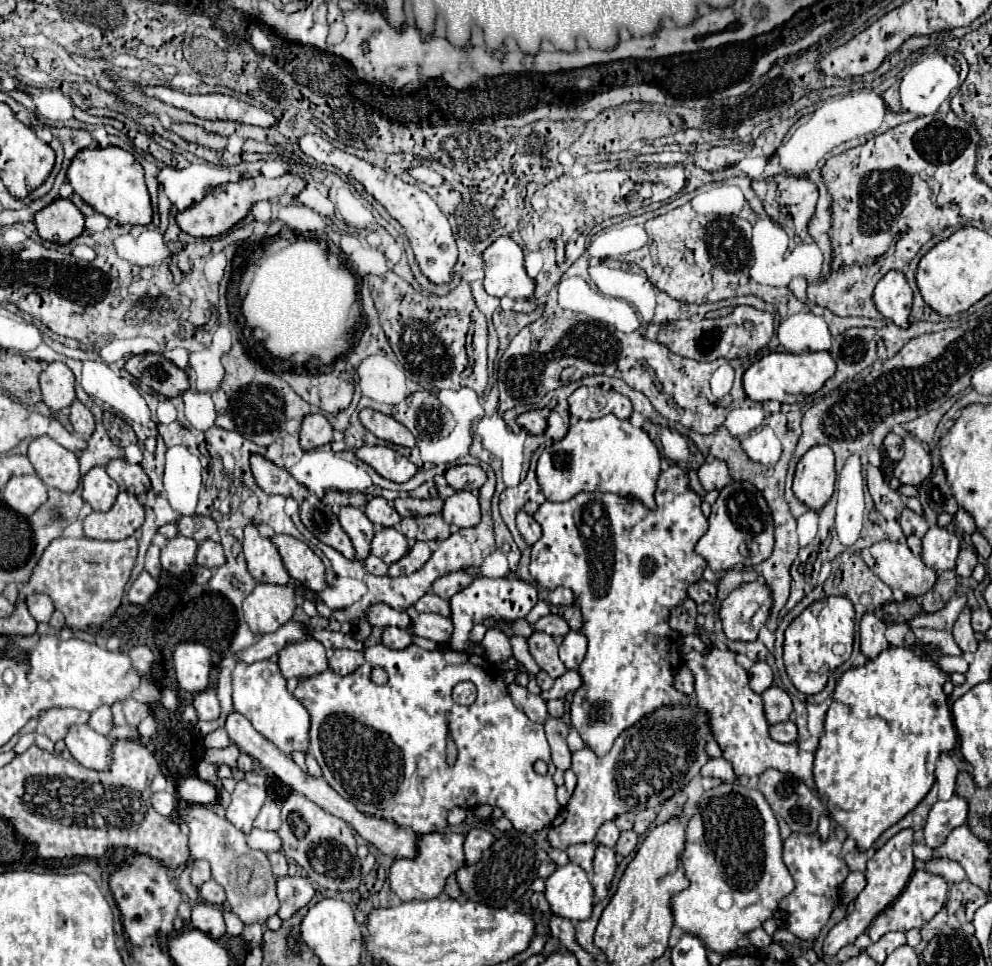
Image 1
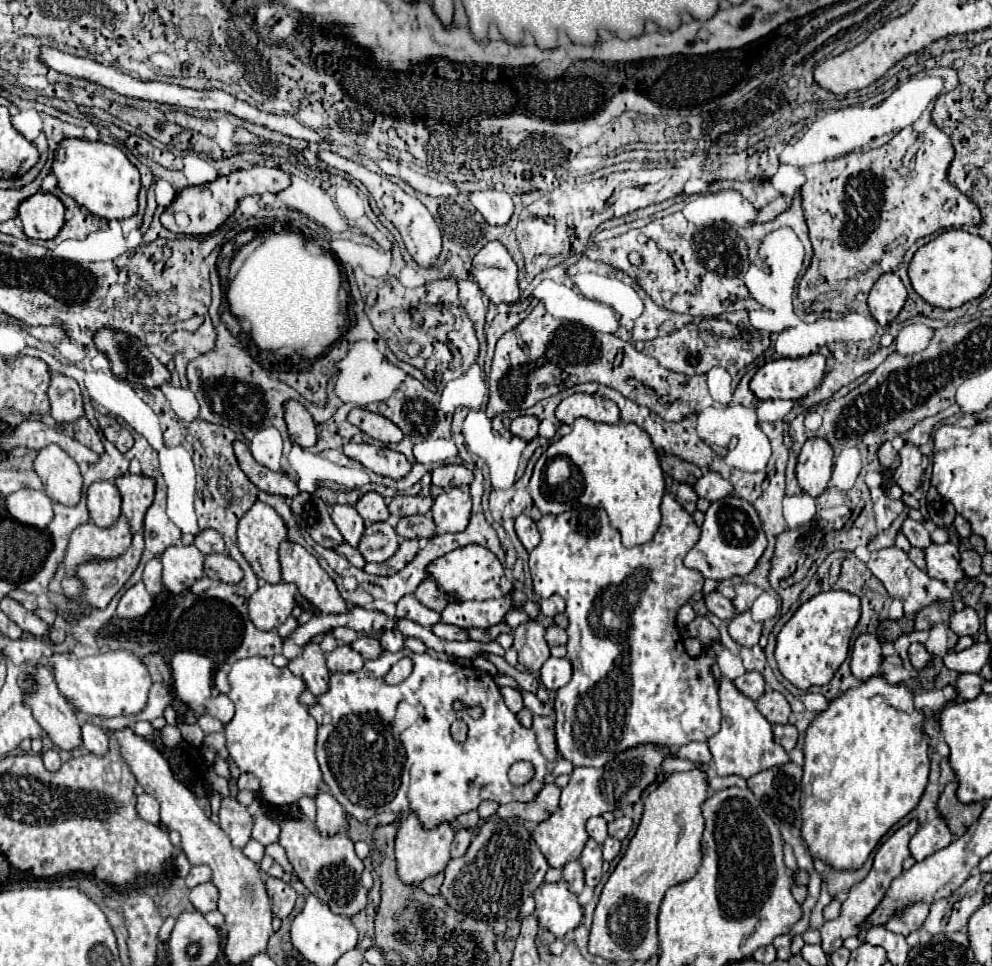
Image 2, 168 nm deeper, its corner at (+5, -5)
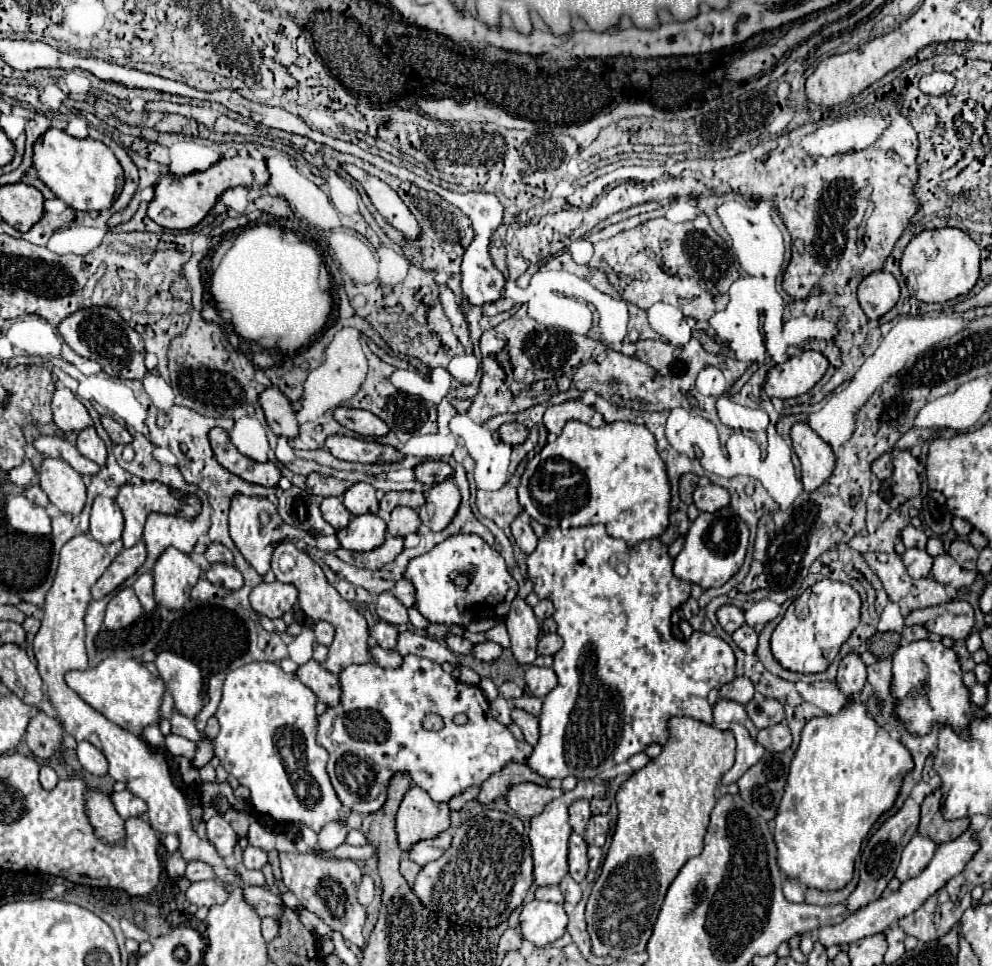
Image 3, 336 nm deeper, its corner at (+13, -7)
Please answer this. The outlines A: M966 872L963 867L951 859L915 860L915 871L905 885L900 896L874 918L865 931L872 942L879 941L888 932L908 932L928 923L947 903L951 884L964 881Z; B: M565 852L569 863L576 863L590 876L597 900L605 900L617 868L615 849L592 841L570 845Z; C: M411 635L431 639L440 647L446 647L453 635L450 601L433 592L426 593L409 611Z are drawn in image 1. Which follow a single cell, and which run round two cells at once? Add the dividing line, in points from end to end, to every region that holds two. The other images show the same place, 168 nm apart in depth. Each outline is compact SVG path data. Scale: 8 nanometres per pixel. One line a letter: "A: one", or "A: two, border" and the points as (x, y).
A: two, border (915, 870), (921, 868), (931, 873), (940, 874), (950, 884)
B: two, border (598, 844), (594, 850), (590, 876)
C: two, border (411, 610), (419, 613), (424, 611), (434, 612), (450, 618)

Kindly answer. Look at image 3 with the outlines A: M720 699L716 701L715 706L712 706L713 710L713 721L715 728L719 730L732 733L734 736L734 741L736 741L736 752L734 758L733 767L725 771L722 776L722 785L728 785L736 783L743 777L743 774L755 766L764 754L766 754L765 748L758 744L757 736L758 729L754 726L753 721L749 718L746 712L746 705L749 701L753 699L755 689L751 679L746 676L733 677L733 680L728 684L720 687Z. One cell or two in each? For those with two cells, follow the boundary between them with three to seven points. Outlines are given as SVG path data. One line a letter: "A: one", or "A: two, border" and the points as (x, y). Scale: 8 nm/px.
A: two, border (720, 698), (732, 699), (745, 705)

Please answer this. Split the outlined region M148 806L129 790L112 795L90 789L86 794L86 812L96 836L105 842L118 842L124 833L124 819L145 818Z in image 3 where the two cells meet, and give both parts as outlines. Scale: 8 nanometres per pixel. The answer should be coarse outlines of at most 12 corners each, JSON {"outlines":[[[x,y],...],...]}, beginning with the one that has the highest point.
{"outlines":[[[90,789],[86,812],[100,840],[122,839],[110,795]],[[129,790],[110,799],[121,818],[145,818],[148,806]]]}

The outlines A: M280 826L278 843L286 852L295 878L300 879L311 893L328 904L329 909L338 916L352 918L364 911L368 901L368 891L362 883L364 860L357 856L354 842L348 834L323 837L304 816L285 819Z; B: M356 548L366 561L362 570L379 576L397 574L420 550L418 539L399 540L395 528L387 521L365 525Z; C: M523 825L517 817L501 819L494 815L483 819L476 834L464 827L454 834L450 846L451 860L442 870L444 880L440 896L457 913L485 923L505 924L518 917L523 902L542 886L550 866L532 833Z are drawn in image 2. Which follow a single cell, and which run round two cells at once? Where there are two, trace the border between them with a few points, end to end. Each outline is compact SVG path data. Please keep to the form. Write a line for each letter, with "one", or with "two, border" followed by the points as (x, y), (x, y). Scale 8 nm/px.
A: one
B: two, border (400, 540), (398, 547), (388, 558), (379, 562), (366, 563)
C: two, border (474, 834), (464, 853), (459, 857), (451, 858)

